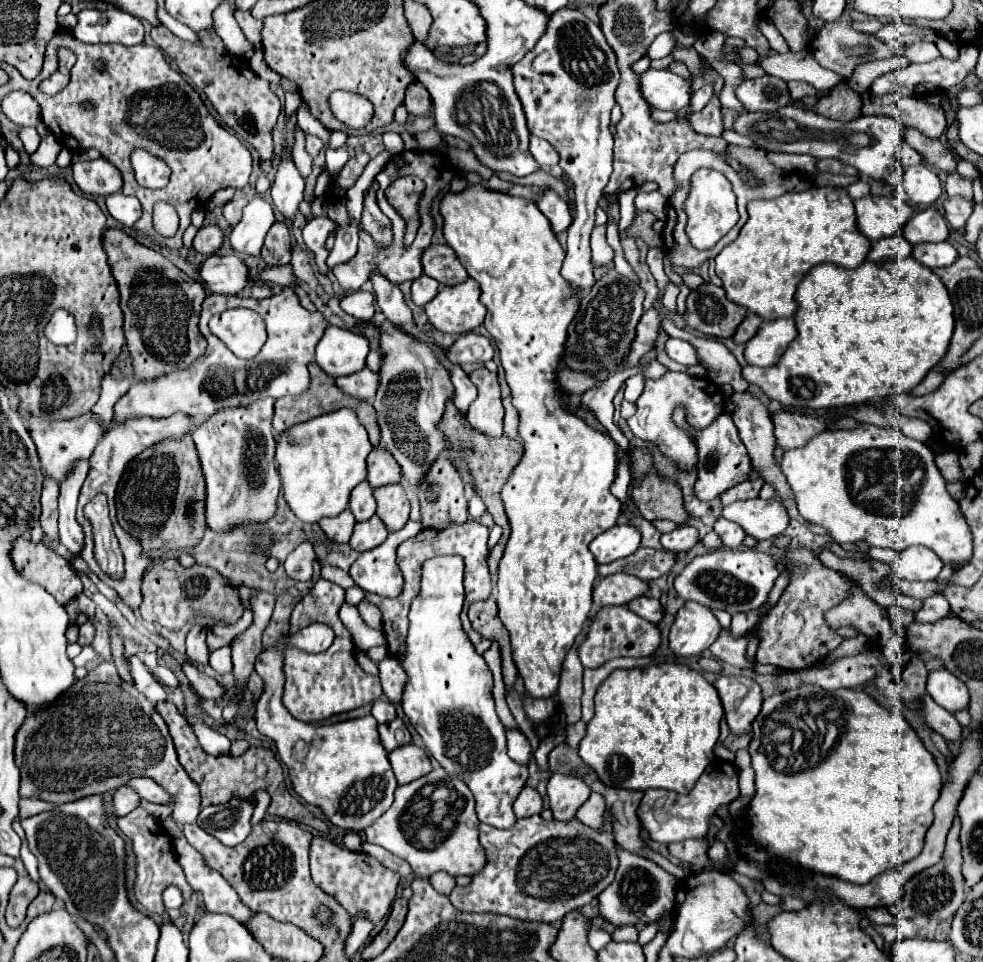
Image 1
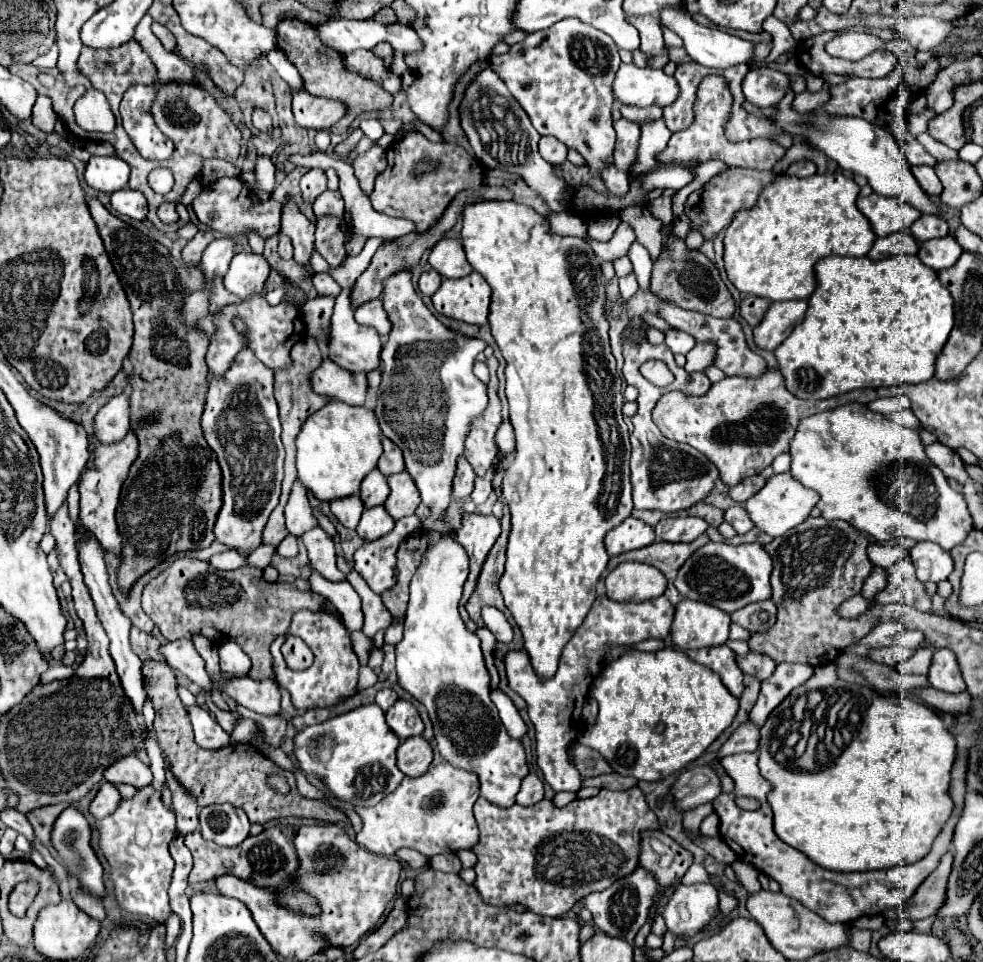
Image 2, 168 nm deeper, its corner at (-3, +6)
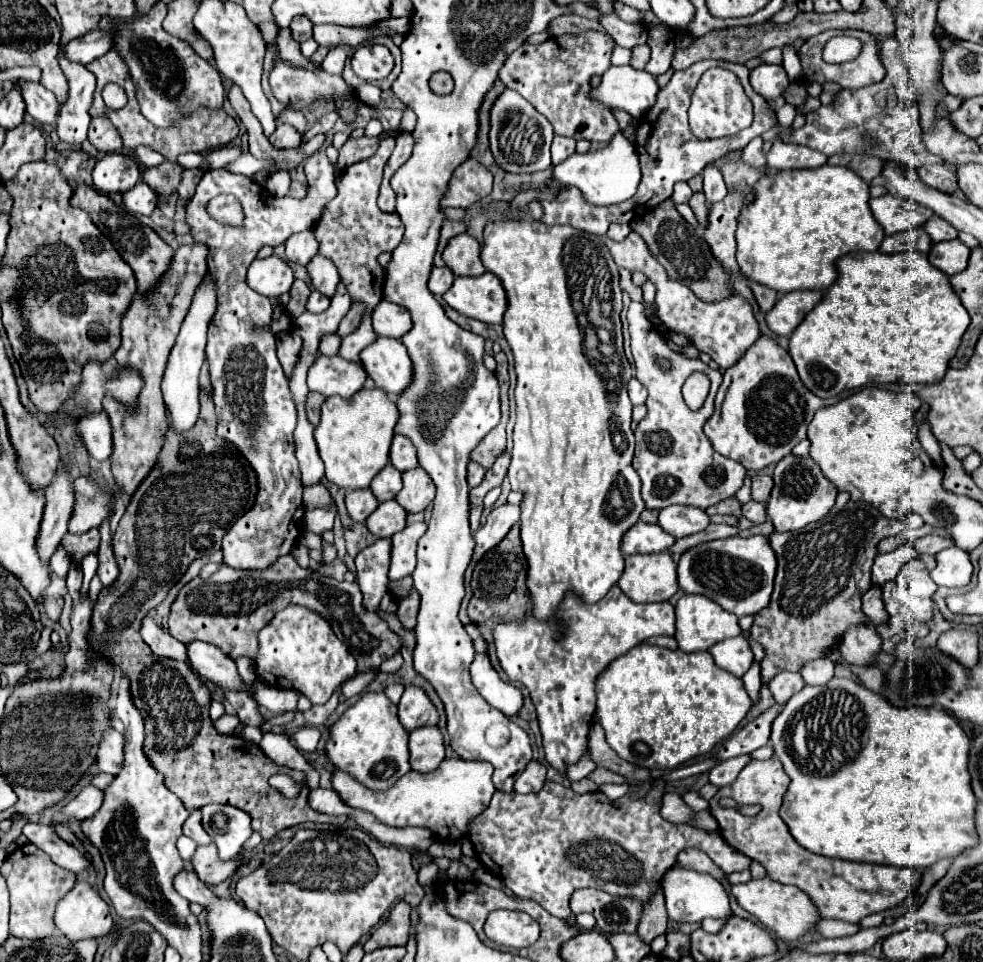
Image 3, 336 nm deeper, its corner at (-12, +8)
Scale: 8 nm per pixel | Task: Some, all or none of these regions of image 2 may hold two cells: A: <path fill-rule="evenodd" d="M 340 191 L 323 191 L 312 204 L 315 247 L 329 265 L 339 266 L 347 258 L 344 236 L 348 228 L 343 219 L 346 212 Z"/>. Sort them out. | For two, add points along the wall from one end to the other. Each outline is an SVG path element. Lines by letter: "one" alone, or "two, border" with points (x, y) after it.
A: two, border (342, 217), (325, 215), (314, 219)

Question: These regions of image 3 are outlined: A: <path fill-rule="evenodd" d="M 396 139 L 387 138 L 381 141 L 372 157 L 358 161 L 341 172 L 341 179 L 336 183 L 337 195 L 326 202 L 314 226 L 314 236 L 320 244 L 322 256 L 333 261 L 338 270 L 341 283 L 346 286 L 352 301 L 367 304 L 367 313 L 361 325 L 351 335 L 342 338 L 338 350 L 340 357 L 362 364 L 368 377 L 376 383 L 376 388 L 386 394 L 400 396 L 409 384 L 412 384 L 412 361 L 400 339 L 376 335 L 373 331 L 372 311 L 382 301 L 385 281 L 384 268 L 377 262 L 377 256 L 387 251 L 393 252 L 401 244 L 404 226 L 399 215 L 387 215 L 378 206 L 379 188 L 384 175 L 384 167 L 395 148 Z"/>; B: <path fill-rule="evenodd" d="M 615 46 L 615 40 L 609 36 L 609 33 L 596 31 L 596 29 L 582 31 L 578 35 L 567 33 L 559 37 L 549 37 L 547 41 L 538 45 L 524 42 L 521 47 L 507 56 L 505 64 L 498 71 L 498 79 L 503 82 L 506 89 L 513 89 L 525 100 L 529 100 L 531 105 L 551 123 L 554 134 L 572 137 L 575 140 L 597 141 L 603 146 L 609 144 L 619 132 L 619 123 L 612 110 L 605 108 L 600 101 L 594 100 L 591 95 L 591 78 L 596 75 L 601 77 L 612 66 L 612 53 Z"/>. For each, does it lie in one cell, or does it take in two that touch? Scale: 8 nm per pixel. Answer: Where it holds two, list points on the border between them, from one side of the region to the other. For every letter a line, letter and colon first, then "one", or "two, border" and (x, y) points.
A: two, border (378, 336), (360, 352), (360, 363)
B: one

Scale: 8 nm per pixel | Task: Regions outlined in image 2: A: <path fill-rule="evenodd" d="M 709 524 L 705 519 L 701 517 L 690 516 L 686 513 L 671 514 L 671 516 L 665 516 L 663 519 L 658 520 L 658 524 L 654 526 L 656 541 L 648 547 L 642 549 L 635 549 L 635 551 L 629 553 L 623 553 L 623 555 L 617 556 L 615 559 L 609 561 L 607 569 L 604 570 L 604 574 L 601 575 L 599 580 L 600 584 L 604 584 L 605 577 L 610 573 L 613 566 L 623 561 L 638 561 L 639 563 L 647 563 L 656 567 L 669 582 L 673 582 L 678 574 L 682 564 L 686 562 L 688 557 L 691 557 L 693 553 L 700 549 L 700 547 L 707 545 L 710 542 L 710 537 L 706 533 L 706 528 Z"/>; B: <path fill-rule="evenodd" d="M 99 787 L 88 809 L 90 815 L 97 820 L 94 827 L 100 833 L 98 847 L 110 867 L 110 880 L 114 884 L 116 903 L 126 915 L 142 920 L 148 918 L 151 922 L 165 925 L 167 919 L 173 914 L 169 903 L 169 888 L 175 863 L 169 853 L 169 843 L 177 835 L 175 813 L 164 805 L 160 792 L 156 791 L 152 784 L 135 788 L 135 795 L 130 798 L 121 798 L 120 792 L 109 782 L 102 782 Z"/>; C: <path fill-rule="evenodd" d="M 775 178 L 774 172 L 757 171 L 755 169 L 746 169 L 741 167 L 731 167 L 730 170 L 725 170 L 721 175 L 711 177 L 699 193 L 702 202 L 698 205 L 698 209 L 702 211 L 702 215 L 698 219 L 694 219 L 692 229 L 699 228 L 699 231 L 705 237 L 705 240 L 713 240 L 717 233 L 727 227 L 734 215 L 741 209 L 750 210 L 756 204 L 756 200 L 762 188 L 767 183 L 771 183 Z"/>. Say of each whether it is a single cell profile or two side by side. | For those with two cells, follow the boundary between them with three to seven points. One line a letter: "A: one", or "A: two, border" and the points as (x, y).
A: two, border (705, 532), (702, 532), (688, 542), (656, 541)
B: two, border (121, 798), (113, 811), (97, 820)
C: one

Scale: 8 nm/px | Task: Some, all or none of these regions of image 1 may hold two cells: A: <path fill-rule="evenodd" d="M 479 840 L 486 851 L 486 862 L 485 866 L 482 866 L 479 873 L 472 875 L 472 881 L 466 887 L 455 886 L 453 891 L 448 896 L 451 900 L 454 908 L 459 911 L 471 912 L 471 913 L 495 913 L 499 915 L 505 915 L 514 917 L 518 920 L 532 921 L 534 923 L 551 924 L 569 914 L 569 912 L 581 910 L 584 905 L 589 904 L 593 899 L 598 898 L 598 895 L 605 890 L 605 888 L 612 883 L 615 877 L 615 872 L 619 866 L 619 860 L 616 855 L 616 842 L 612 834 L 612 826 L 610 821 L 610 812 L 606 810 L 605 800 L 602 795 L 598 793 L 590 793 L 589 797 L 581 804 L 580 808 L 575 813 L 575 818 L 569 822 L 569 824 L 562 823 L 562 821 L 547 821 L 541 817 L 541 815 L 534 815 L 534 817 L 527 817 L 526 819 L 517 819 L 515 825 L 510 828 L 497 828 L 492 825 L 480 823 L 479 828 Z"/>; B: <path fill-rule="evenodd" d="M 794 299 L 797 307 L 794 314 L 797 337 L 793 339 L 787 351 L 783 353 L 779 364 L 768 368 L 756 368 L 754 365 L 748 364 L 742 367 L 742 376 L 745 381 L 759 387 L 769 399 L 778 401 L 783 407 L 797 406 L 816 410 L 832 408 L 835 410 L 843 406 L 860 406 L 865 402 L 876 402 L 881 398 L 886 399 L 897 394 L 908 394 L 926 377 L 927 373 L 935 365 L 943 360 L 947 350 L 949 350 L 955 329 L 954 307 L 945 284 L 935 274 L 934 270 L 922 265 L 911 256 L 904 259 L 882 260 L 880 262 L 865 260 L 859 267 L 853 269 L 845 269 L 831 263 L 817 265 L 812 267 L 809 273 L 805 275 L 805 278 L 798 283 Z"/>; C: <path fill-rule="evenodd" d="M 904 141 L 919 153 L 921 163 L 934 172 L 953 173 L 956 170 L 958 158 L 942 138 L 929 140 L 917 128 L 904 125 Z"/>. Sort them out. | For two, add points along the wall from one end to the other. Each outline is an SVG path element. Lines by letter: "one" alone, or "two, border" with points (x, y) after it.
A: two, border (605, 809), (603, 825), (600, 830), (586, 826), (577, 817), (575, 818)
B: one
C: one

